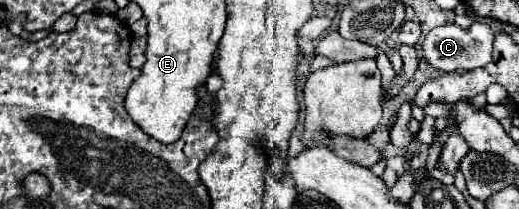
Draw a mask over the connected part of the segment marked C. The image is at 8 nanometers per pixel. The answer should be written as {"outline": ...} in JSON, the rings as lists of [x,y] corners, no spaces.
{"outline":[[[473,21],[471,27],[461,29],[457,25],[443,25],[443,27],[435,27],[425,39],[423,39],[423,53],[425,59],[439,71],[457,71],[457,69],[477,69],[477,67],[485,67],[491,61],[491,45],[493,45],[493,29],[487,23],[481,21]]]}

